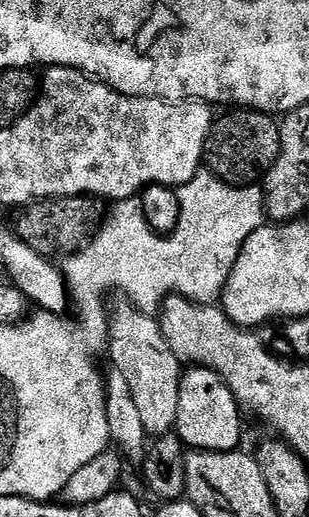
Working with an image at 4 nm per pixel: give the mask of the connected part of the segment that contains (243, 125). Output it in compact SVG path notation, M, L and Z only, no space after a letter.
M234 109L226 118L218 117L209 132L204 165L221 181L230 184L253 184L264 179L281 155L281 122L260 110Z

